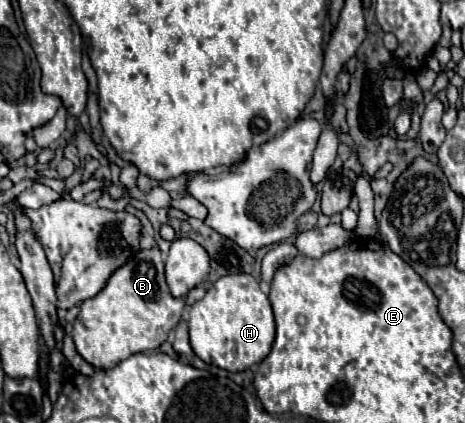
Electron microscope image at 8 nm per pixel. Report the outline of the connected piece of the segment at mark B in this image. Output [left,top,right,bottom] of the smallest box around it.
[72,248,184,368]

